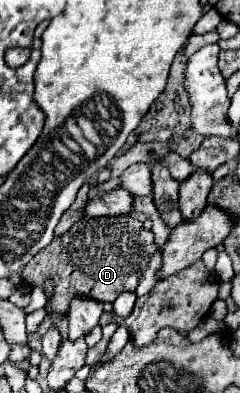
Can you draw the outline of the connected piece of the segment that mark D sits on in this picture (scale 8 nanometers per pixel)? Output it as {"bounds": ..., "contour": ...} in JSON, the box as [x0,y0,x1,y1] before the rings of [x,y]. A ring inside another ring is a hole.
{"bounds":[23,218,157,314],"contour":[[[83,218],[71,226],[63,236],[55,236],[53,242],[35,254],[23,268],[23,280],[33,286],[51,276],[55,282],[55,294],[45,306],[47,314],[67,314],[69,302],[75,294],[91,296],[99,302],[113,302],[121,292],[135,290],[139,272],[145,268],[151,254],[157,250],[153,232],[143,230],[137,220],[123,218]],[[67,294],[67,298],[63,298]]]}

